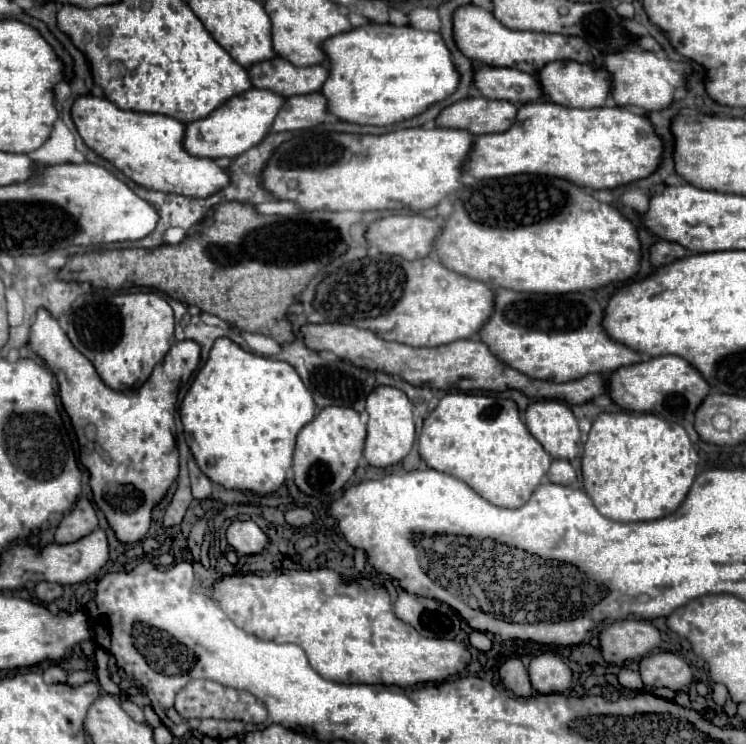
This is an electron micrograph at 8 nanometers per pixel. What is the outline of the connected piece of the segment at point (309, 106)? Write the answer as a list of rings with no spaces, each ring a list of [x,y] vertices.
[[[310,93],[306,97],[290,97],[280,109],[272,131],[298,131],[310,129],[324,121],[328,115],[328,101],[322,93]]]

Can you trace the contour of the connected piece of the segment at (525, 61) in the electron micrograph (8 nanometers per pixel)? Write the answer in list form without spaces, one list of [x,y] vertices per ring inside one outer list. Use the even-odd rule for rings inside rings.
[[[466,5],[454,13],[454,39],[460,51],[470,57],[476,65],[490,65],[490,67],[512,67],[524,73],[538,73],[544,65],[552,61],[578,61],[578,63],[592,63],[592,51],[586,41],[580,37],[564,37],[564,35],[550,35],[550,33],[532,33],[532,31],[512,31],[506,29],[490,11]]]

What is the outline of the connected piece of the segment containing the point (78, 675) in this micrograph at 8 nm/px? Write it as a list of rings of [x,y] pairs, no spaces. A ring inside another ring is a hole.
[[[74,671],[68,675],[68,685],[70,687],[80,687],[84,683],[88,683],[90,679],[94,679],[94,671]]]

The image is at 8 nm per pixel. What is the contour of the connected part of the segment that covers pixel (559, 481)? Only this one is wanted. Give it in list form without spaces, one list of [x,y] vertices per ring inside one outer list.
[[[554,459],[548,473],[546,473],[548,481],[550,483],[556,483],[556,485],[570,485],[576,481],[576,471],[574,467],[570,465],[570,461],[564,461],[564,459]]]

